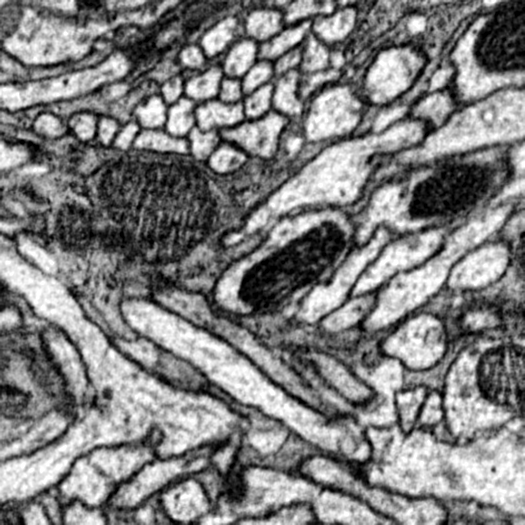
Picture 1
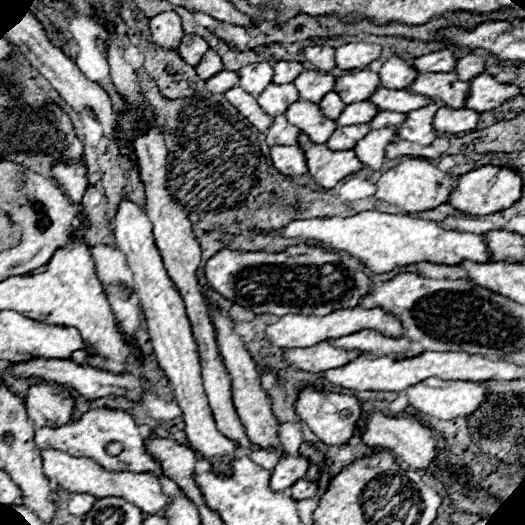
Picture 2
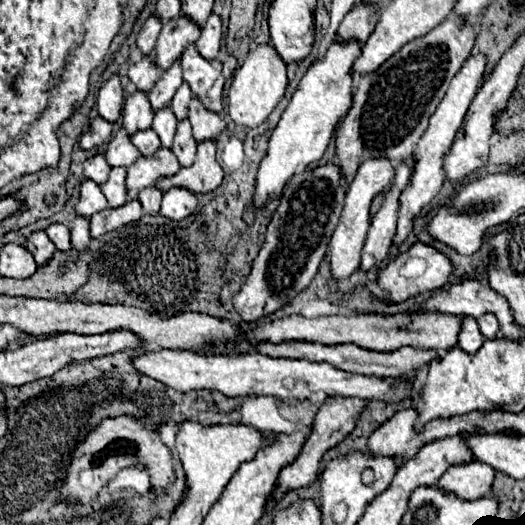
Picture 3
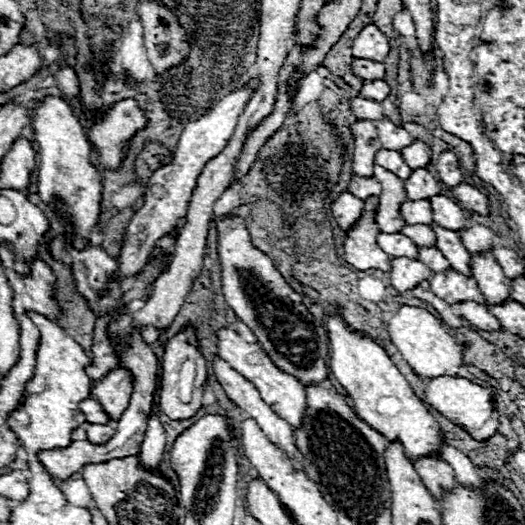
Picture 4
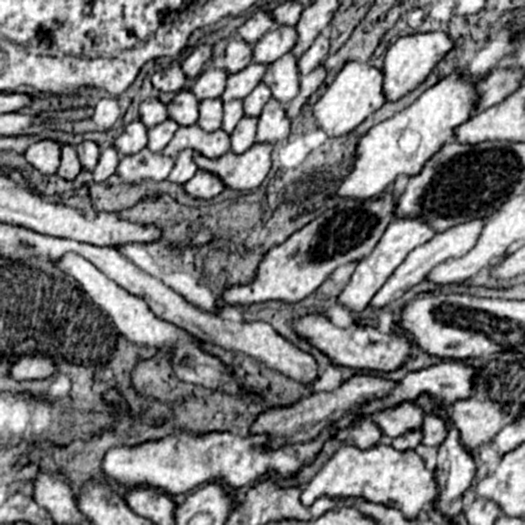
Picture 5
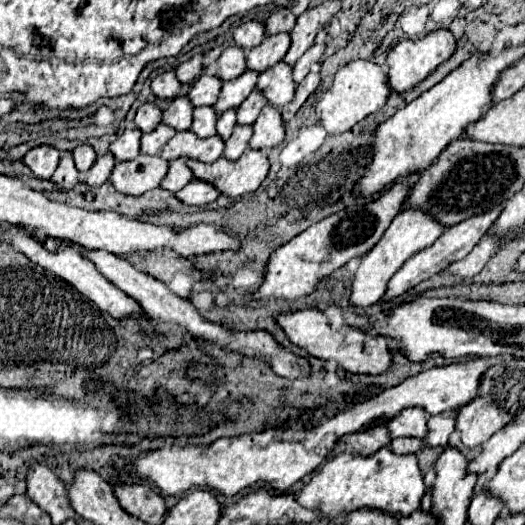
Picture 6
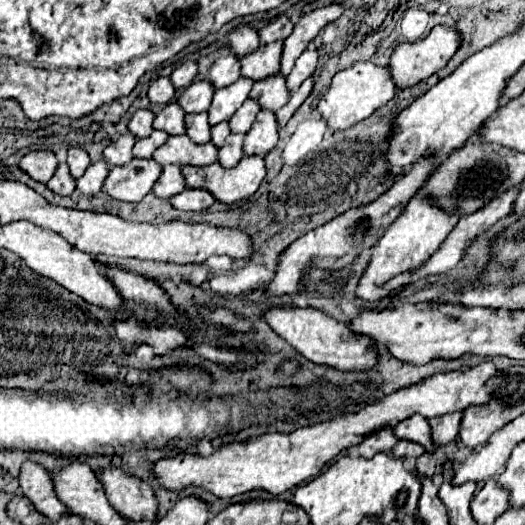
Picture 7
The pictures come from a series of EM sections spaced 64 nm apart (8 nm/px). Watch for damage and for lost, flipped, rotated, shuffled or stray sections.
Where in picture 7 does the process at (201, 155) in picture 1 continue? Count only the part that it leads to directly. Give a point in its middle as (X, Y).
(172, 181)

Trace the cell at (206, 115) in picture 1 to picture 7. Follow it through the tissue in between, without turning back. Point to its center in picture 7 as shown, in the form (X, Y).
(178, 150)

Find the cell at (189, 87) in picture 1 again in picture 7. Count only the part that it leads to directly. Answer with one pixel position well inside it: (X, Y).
(173, 118)

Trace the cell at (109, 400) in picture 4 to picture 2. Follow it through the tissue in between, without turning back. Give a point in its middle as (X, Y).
(252, 405)

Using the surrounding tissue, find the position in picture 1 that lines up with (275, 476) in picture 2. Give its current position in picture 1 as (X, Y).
(400, 426)

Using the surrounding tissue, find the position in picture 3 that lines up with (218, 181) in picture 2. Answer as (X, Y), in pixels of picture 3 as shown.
(170, 270)

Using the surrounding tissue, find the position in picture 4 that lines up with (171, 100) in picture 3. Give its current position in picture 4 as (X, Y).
(449, 256)

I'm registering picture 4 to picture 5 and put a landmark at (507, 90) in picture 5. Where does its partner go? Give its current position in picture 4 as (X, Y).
(440, 504)

